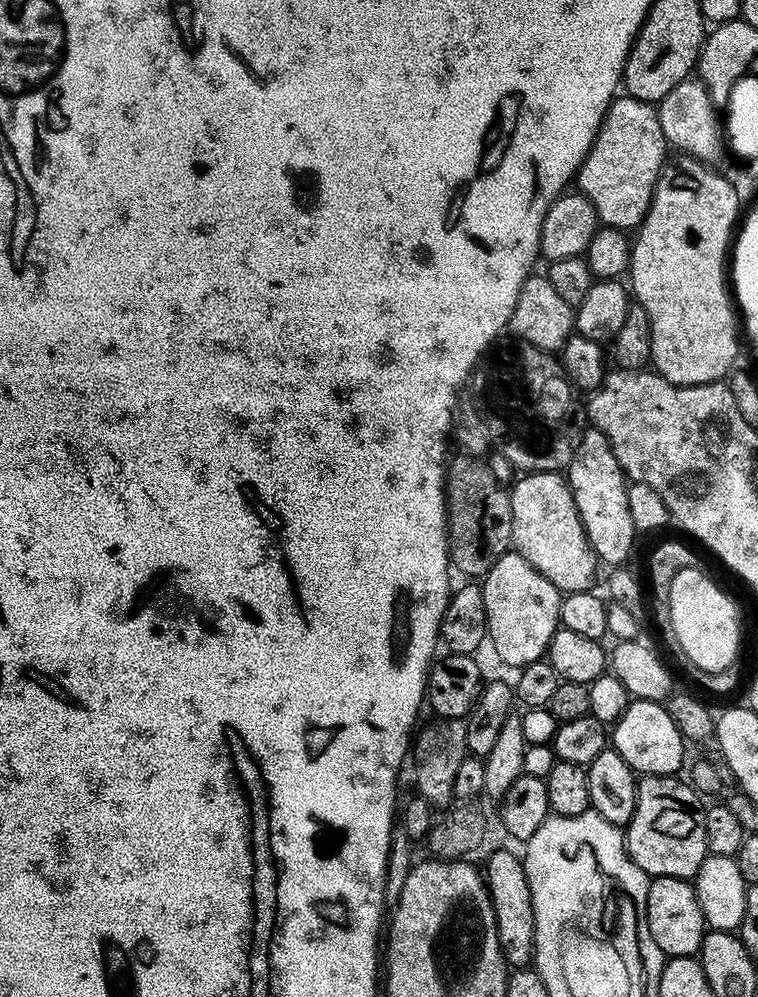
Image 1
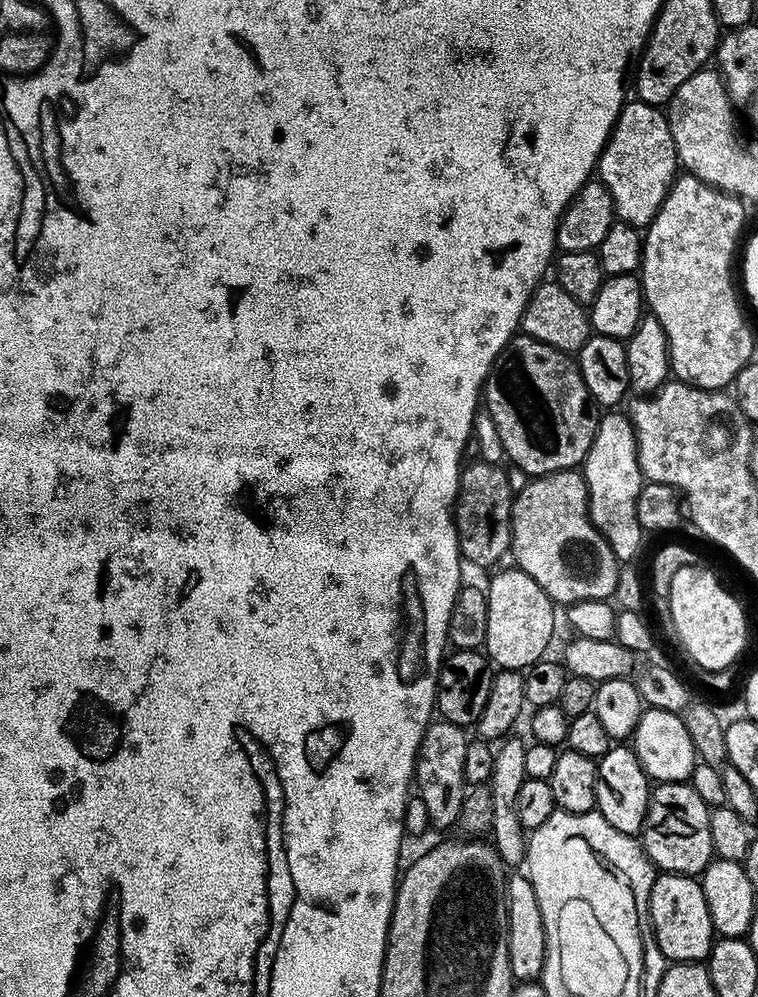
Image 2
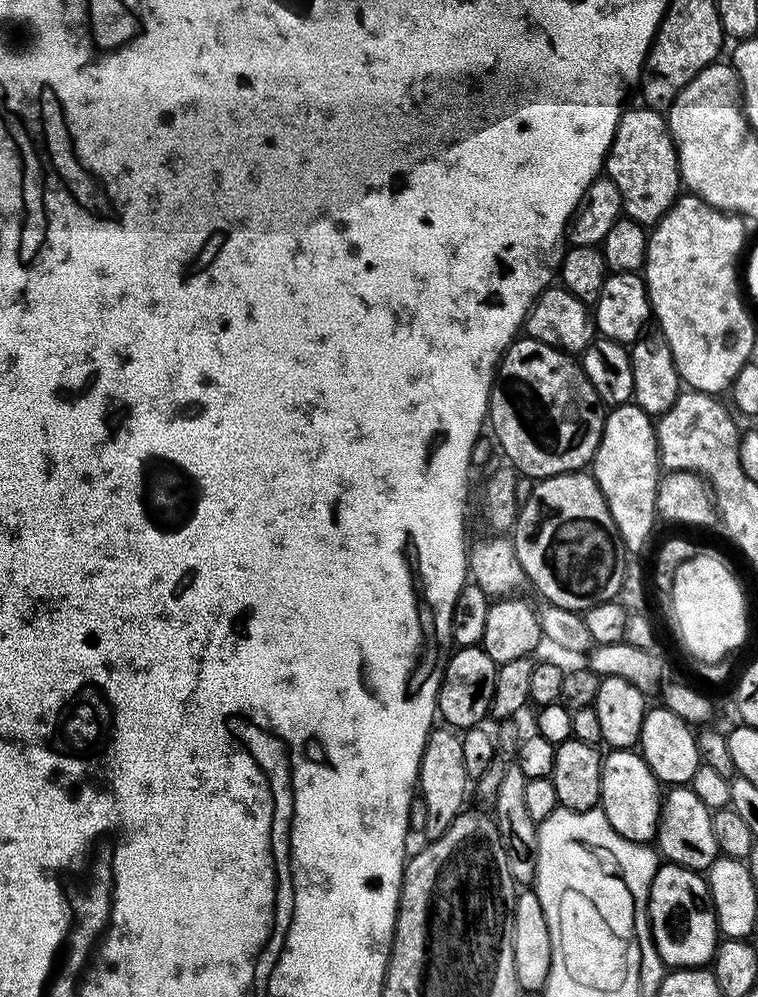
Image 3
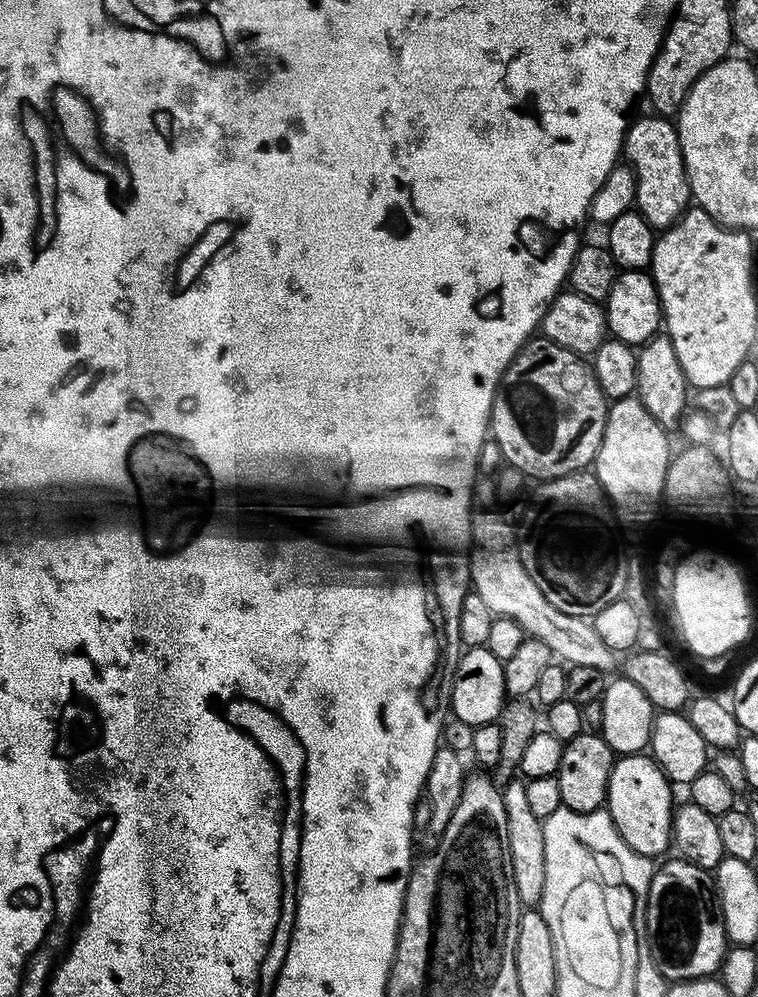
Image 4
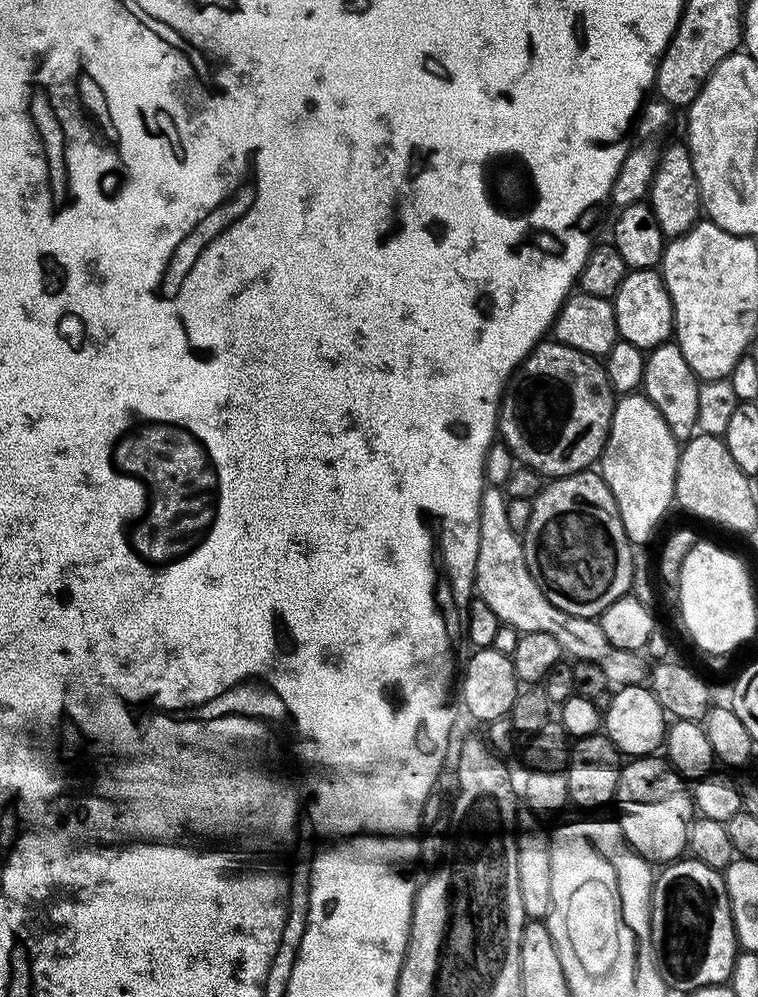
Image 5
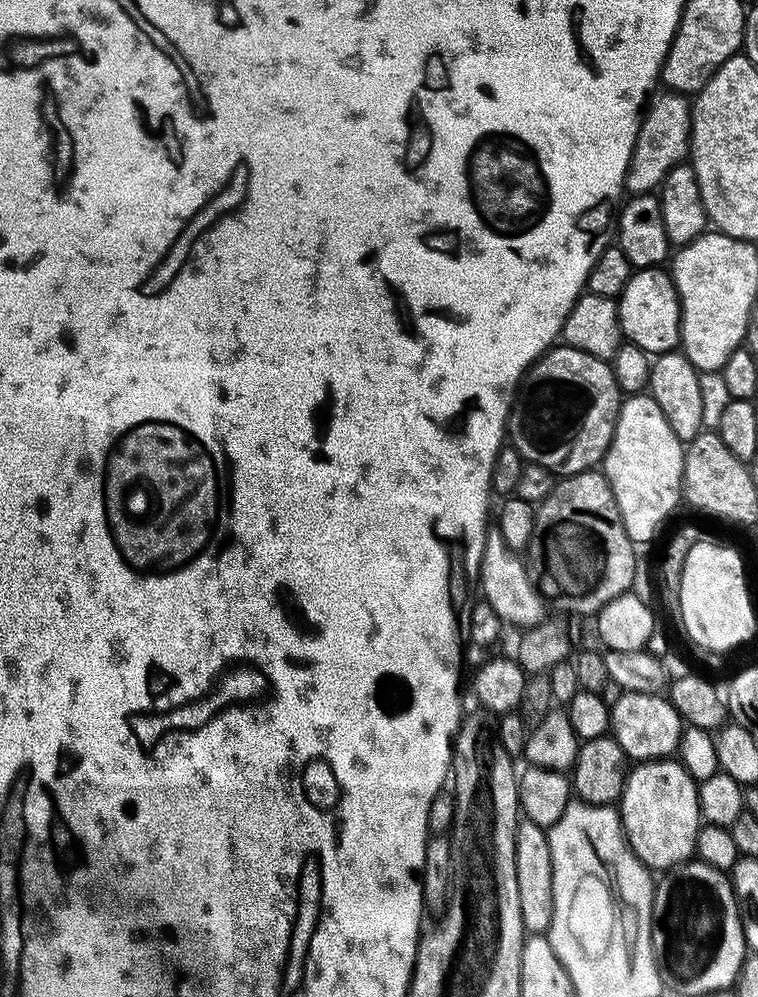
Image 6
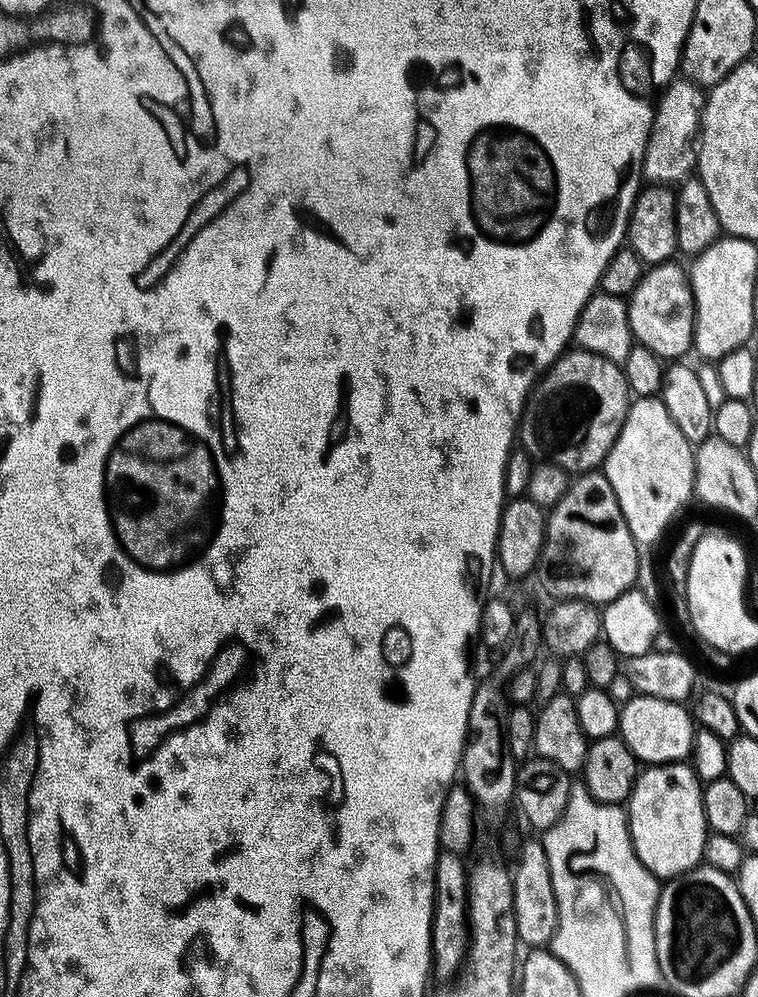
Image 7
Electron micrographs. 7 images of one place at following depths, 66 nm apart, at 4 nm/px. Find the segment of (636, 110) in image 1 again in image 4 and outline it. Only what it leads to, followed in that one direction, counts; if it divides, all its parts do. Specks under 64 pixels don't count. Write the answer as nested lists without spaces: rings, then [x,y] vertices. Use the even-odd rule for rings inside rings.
[[[651,114],[645,120],[631,121],[624,133],[623,155],[628,156],[636,174],[635,207],[644,215],[653,230],[672,230],[677,227],[680,215],[693,203],[692,184],[684,165],[684,155],[680,149],[680,137],[671,119]]]

